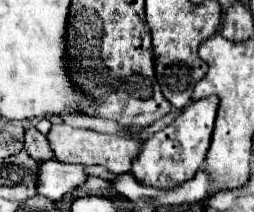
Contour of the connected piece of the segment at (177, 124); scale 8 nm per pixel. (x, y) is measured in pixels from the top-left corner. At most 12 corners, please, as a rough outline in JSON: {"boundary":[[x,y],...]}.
{"boundary":[[217,96],[193,100],[143,142],[133,176],[155,188],[193,178]]}

